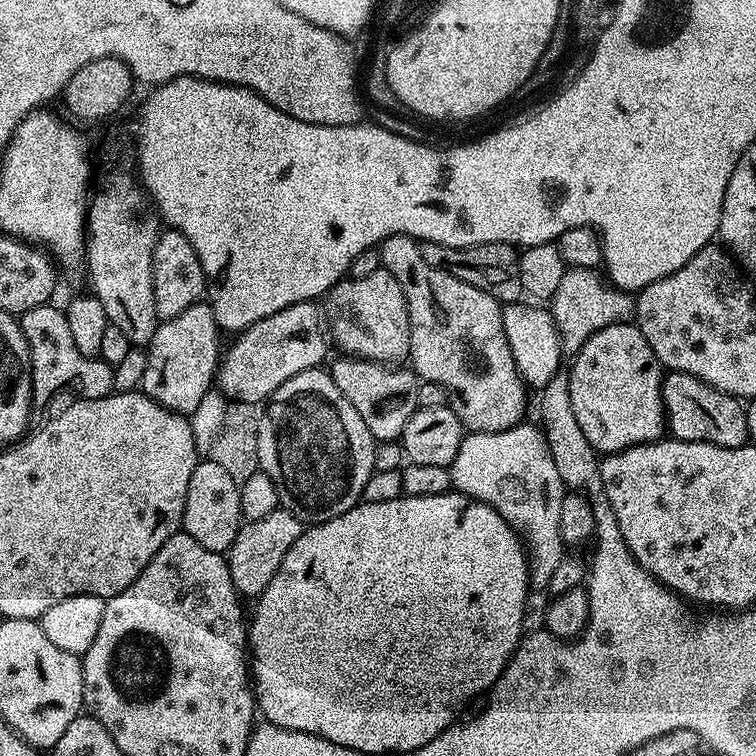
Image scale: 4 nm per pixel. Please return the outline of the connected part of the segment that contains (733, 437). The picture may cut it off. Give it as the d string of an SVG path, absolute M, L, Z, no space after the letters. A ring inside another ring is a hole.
M669 371L662 386L666 428L677 440L706 442L723 448L741 448L749 443L745 405L739 399L685 372Z

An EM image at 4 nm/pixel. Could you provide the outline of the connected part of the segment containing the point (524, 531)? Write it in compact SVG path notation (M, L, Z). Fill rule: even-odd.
M518 423L502 432L468 432L462 446L458 446L458 454L450 466L450 471L455 491L502 514L523 538L529 557L529 587L533 593L543 593L548 587L551 575L566 555L566 546L561 538L562 498L566 495L566 485L555 468L554 458L551 457L543 431L537 425L528 423Z

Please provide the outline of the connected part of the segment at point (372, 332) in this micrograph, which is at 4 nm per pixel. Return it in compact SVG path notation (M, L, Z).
M379 268L378 271L368 275L367 278L358 278L357 280L345 278L341 280L326 294L322 308L326 313L327 323L330 325L331 339L334 341L335 347L336 344L340 347L341 353L360 356L363 360L379 360L382 364L391 365L409 359L410 318L408 317L406 298L402 294L402 286L398 286L396 279L385 268Z

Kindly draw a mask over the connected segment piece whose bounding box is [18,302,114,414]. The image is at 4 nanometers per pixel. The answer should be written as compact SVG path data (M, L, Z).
M49 302L47 304L43 304L42 306L38 306L34 310L26 310L19 317L18 323L20 325L20 329L22 330L22 334L26 338L26 342L28 343L28 349L30 350L30 362L32 364L32 411L33 413L39 414L40 411L43 410L44 407L47 406L48 403L51 402L52 399L55 398L56 395L59 394L63 388L69 388L70 391L76 392L77 397L83 398L85 400L97 400L98 398L102 398L103 396L113 395L114 389L112 383L114 382L114 368L111 363L107 364L104 361L104 358L97 358L94 356L87 356L86 354L82 354L82 350L78 350L78 346L74 346L74 337L70 335L70 322L66 322L66 318L64 317L63 311L58 307L55 308L55 303Z

